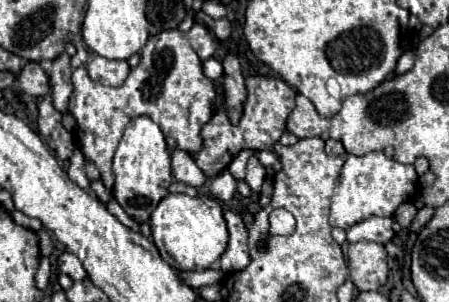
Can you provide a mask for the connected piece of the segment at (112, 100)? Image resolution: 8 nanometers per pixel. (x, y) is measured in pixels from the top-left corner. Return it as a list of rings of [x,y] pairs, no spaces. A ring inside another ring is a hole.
[[[164,30],[150,36],[140,52],[140,64],[130,70],[122,86],[108,88],[90,80],[84,66],[74,70],[72,84],[74,92],[70,96],[68,112],[78,122],[78,146],[82,154],[98,166],[106,188],[112,188],[114,184],[112,156],[122,138],[124,126],[132,118],[152,118],[162,128],[170,150],[180,148],[196,152],[196,148],[200,148],[200,128],[210,120],[216,96],[214,82],[202,74],[202,60],[180,30]]]

